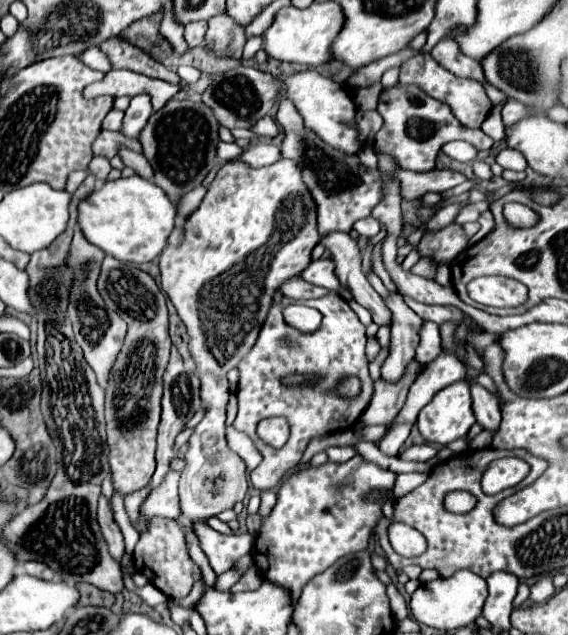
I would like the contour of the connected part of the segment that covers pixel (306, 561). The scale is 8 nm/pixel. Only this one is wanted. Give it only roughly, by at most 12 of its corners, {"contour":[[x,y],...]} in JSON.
{"contour":[[361,455],[283,481],[251,549],[295,603],[367,549],[395,471]]}

